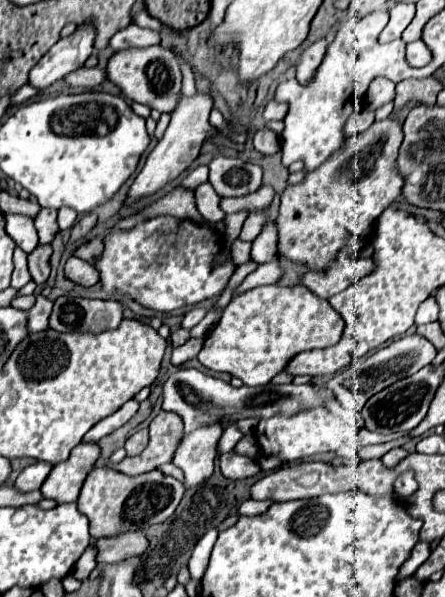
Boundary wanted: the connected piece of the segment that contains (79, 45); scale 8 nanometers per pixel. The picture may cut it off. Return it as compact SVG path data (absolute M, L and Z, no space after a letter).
M77 28L71 36L61 38L31 70L29 84L43 90L53 82L63 80L65 74L81 68L93 52L93 40L95 34L91 28Z

